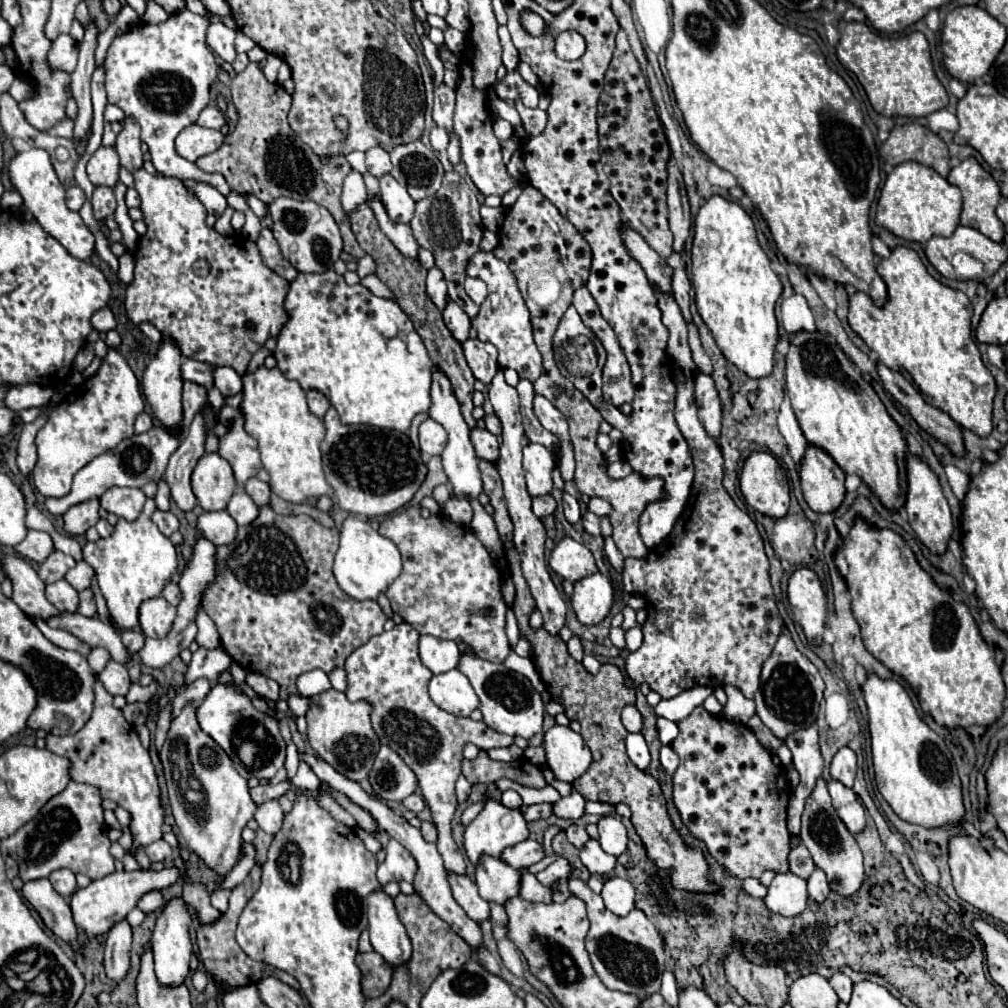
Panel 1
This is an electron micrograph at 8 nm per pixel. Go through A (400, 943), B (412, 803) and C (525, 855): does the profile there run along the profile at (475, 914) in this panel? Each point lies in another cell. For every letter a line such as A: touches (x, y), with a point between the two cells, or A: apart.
A: apart
B: apart
C: apart

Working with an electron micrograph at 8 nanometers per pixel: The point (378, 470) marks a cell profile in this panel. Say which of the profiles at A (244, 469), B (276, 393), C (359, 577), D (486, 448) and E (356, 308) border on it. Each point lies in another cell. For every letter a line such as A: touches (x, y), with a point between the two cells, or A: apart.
A: apart
B: touches (322, 462)
C: touches (358, 515)
D: apart
E: touches (364, 424)

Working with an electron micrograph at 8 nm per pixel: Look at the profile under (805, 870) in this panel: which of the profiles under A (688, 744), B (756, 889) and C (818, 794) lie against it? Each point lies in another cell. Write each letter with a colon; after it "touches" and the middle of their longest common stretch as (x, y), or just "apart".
A: touches (787, 859)
B: apart
C: touches (809, 852)

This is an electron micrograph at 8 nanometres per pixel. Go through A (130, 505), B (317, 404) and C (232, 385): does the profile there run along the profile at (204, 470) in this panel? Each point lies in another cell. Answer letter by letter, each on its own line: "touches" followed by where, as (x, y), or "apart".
A: apart
B: apart
C: apart

